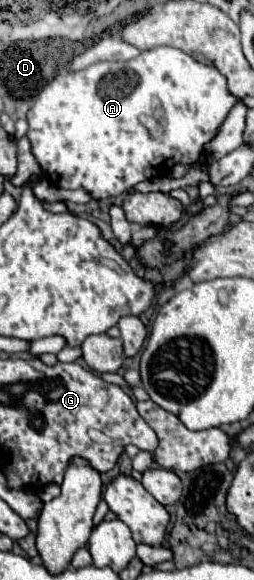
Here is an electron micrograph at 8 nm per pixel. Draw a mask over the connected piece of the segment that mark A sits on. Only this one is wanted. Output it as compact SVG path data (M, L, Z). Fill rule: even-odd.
M156 47L156 49L150 49L150 51L142 51L132 61L98 61L98 63L94 63L94 65L82 69L82 71L76 71L76 73L58 73L40 91L40 95L36 97L36 103L28 109L28 113L26 113L26 121L28 121L26 137L28 137L30 145L32 145L32 155L36 157L38 165L44 171L44 175L56 187L62 187L62 189L86 189L92 195L92 199L100 201L100 199L108 199L108 197L116 197L120 193L126 193L140 181L166 175L168 167L172 167L174 163L194 163L194 161L198 161L198 157L202 155L202 145L206 141L210 141L218 133L218 127L224 123L224 119L228 117L228 113L230 113L230 109L234 107L236 101L238 99L228 93L226 77L222 77L218 73L218 69L194 61L188 53L184 53L180 49Z

